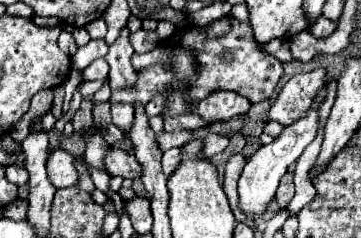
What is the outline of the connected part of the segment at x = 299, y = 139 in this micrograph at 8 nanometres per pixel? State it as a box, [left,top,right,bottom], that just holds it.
[239,88,325,222]

